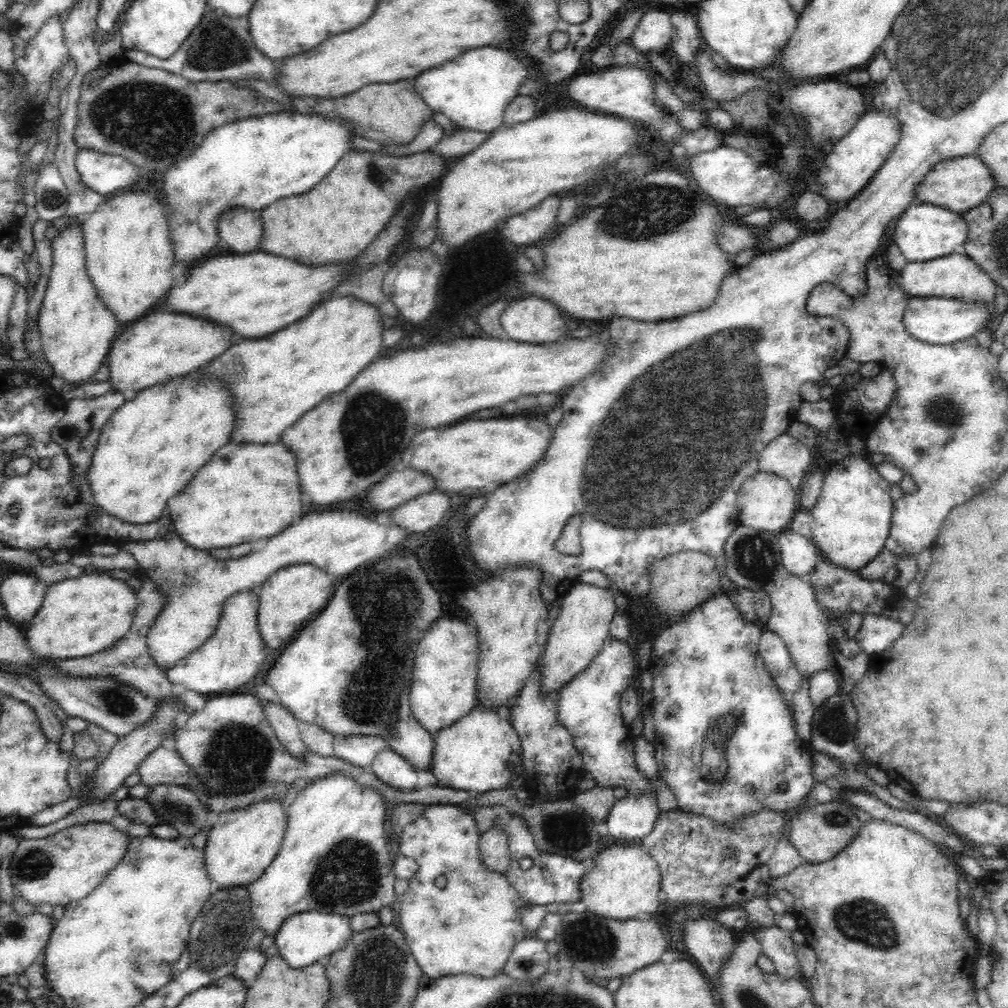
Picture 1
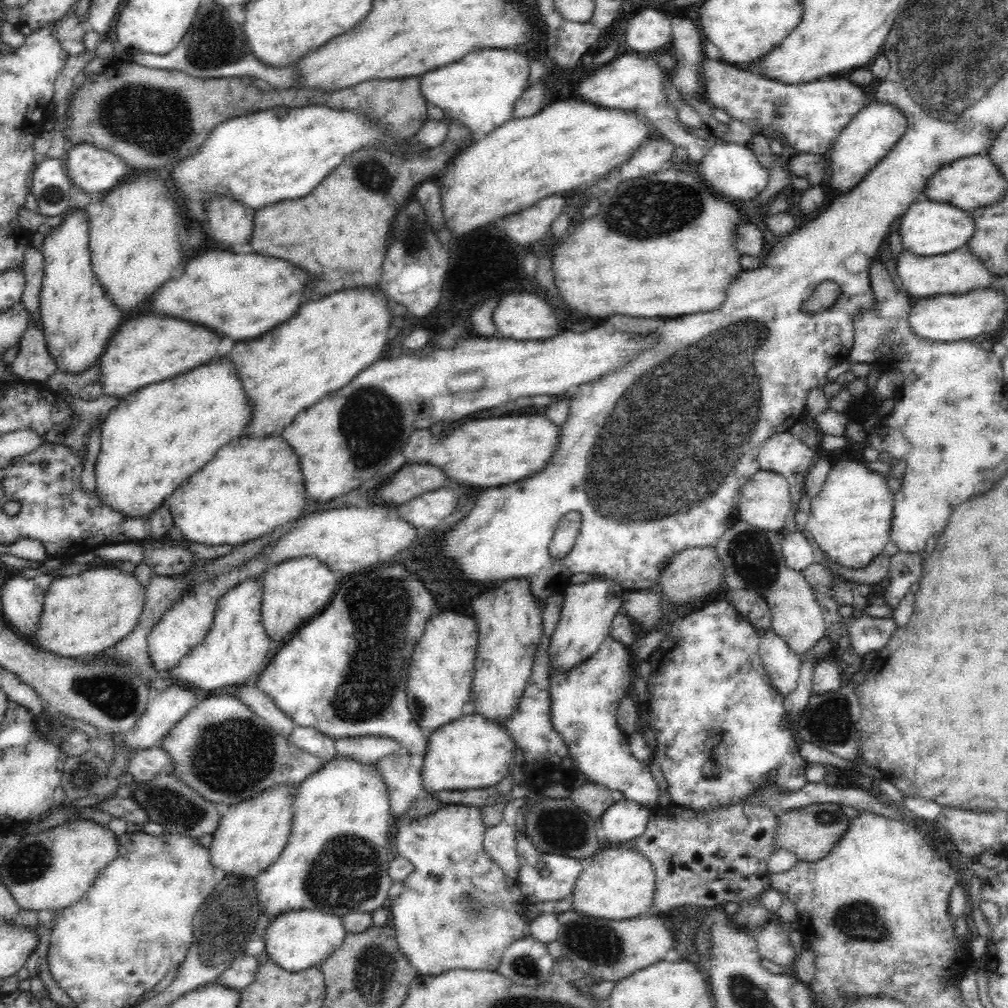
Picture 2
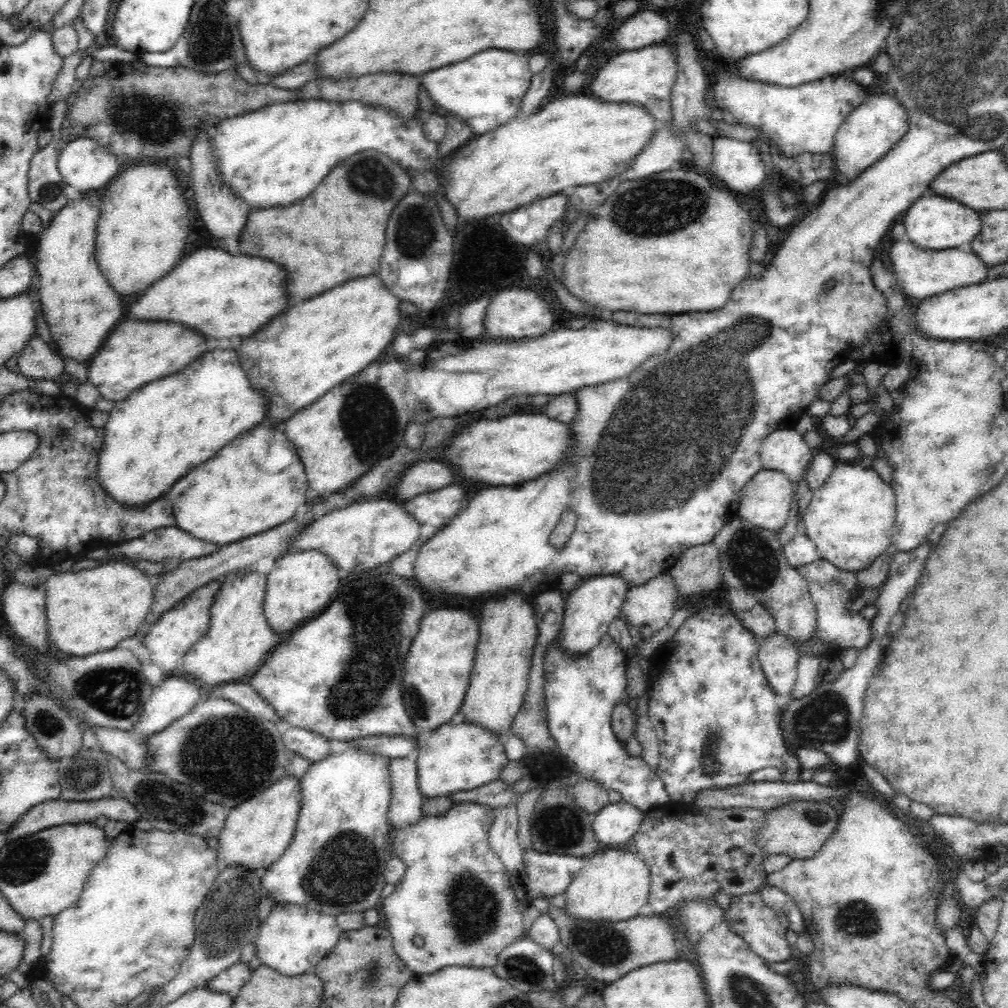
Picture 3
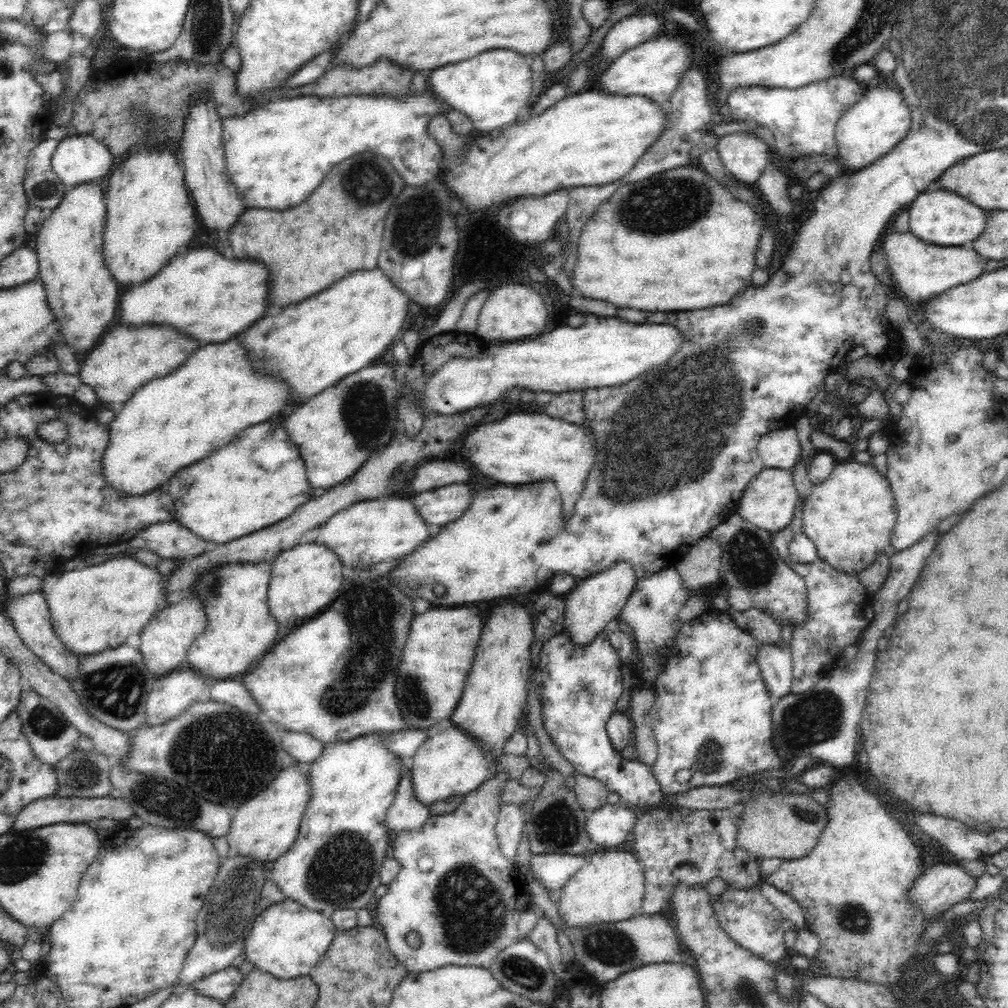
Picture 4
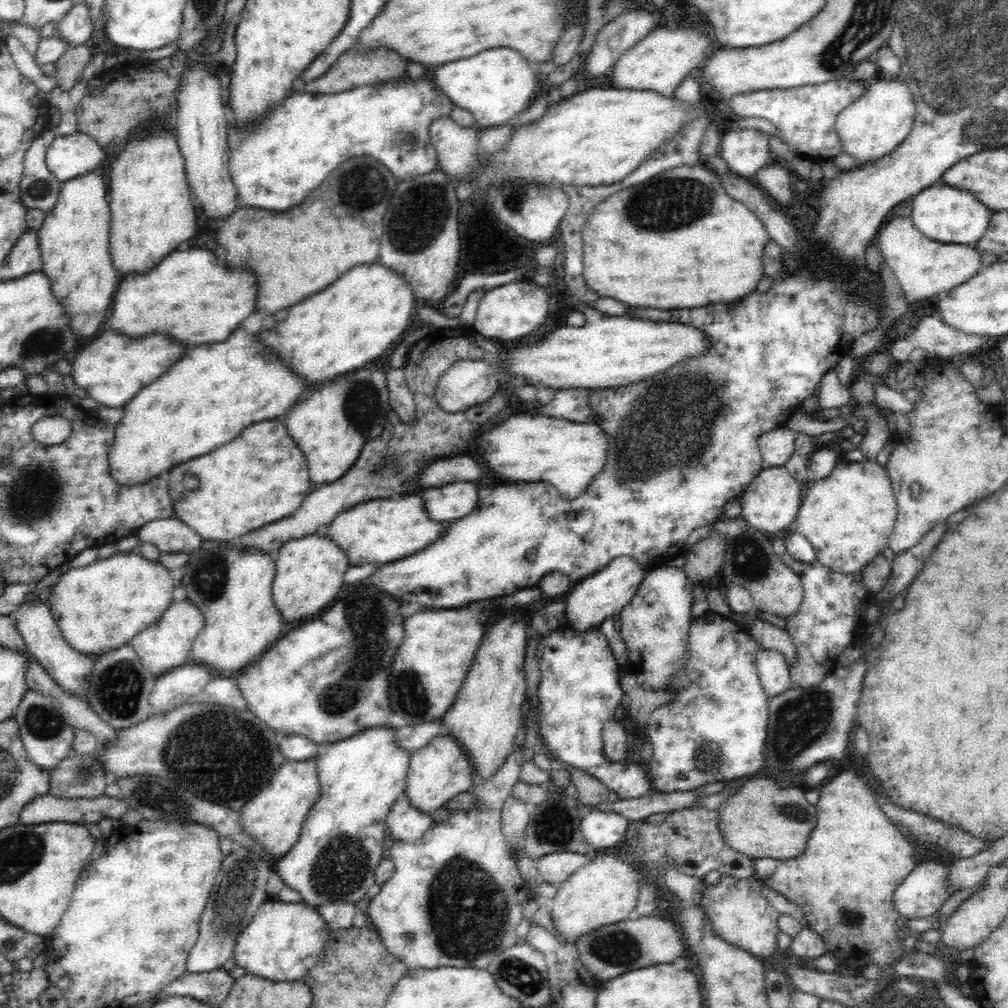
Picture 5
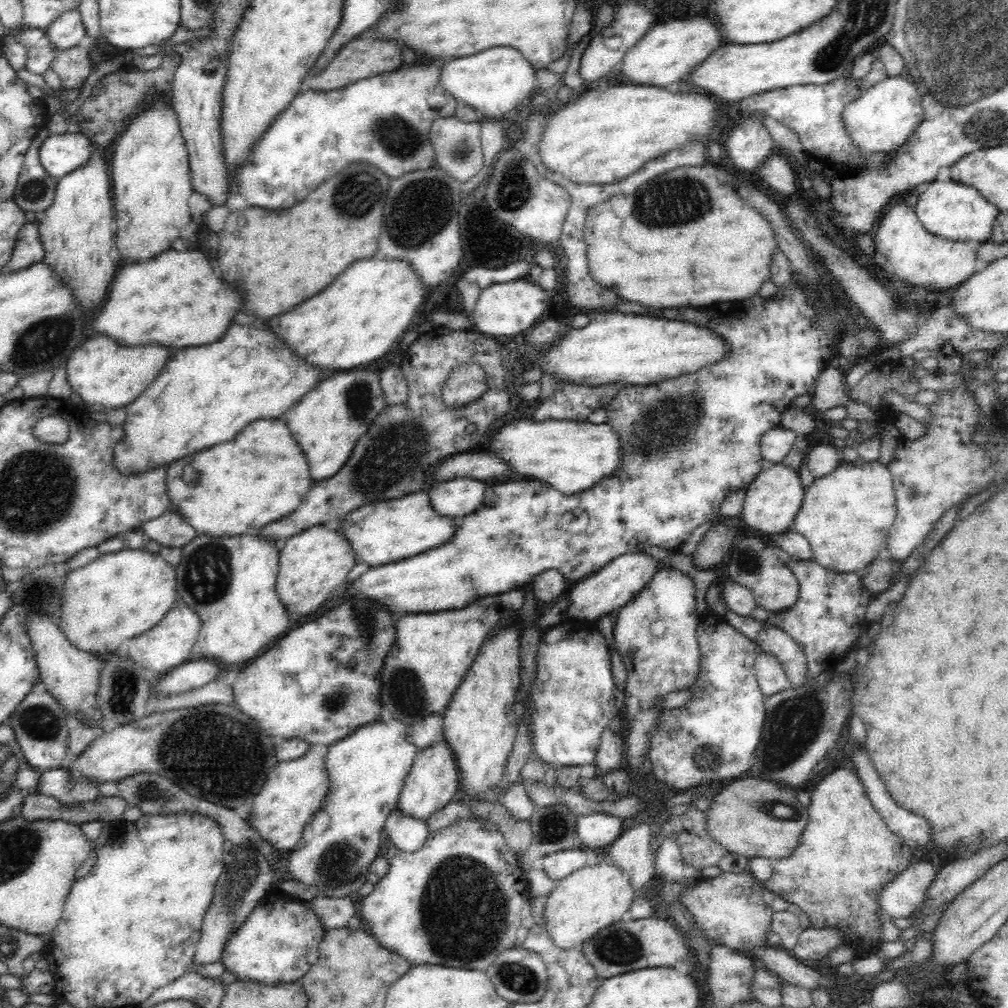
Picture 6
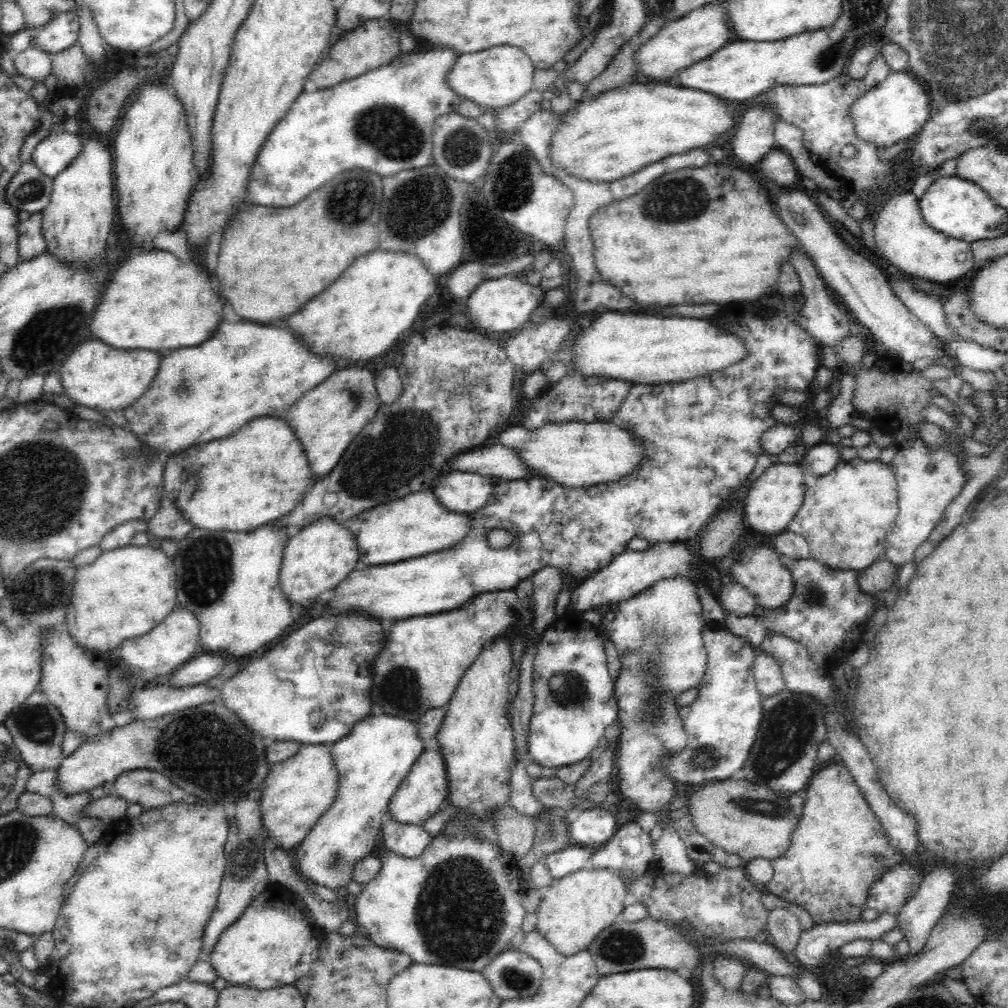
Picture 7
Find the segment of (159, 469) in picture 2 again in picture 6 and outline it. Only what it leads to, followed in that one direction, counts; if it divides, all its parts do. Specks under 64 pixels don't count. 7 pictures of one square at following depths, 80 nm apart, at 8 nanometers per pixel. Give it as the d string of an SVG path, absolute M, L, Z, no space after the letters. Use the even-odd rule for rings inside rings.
M232 323L224 336L210 346L180 348L166 362L160 374L148 388L126 407L127 415L122 427L125 437L114 449L114 462L118 471L134 474L151 467L168 467L170 462L198 450L232 440L238 430L258 418L278 418L290 410L306 392L310 392L322 378L322 370L300 360L284 339L268 328L252 328ZM236 348L246 350L246 362L236 362Z

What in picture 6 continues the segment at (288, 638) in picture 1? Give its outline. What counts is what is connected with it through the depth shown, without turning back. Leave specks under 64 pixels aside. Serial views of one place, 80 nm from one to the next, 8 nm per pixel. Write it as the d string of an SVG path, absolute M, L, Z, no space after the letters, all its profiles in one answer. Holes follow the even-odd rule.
M318 524L285 538L280 546L279 571L276 579L276 590L289 614L312 614L322 604L328 602L328 594L342 582L357 563L350 541L339 531L328 524Z

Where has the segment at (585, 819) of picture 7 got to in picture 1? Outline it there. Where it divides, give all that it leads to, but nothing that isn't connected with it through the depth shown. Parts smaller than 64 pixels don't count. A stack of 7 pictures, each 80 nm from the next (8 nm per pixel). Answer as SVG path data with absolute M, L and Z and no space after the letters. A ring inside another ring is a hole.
M655 793L616 799L605 821L608 835L616 840L636 842L650 834L659 812Z

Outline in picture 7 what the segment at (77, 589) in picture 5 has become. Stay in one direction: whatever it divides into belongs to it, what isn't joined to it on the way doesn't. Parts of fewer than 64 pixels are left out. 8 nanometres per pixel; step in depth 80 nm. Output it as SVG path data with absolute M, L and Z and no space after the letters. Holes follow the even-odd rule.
M131 543L108 550L92 564L78 568L64 628L80 646L94 652L110 652L125 640L150 632L178 604L173 560L160 547Z

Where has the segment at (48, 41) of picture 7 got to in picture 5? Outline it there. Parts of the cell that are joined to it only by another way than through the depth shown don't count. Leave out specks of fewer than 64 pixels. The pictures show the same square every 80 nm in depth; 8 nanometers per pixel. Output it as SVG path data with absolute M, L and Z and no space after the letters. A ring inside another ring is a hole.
M82 1L74 5L57 23L54 32L68 46L82 45L90 39L93 26L88 17L88 7Z

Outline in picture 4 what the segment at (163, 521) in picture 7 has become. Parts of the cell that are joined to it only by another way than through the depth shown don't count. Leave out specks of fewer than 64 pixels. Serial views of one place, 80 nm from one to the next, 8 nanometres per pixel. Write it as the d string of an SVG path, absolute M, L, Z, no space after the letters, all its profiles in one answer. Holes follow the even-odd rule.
M172 520L149 524L145 529L140 529L128 542L128 552L130 548L134 548L135 551L138 548L150 548L162 559L188 559L201 555L206 541L182 526L178 520Z

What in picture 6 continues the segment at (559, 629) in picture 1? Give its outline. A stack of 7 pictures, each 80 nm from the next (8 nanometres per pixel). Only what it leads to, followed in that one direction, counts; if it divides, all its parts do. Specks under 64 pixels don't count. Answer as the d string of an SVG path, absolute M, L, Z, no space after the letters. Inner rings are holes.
M640 551L621 554L568 589L567 614L571 618L595 623L600 616L607 615L612 610L618 610L626 602L630 602L660 569L670 568L672 566L655 560L652 555L643 554Z

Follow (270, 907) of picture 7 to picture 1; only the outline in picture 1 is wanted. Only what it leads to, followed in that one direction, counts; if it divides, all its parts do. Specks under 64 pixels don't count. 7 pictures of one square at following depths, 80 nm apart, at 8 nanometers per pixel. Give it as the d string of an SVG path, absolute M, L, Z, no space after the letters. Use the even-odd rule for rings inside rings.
M306 911L288 916L276 930L274 943L280 956L288 966L301 969L305 966L326 961L336 950L342 949L352 936L350 921L346 915L324 914L318 911Z

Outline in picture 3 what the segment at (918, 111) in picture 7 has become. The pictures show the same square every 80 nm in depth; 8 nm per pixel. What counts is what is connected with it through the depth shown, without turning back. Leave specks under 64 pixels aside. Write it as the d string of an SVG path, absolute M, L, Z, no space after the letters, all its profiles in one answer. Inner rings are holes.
M869 94L860 106L856 106L840 124L832 148L836 179L850 182L860 176L864 169L880 160L909 129L909 114L891 94Z

